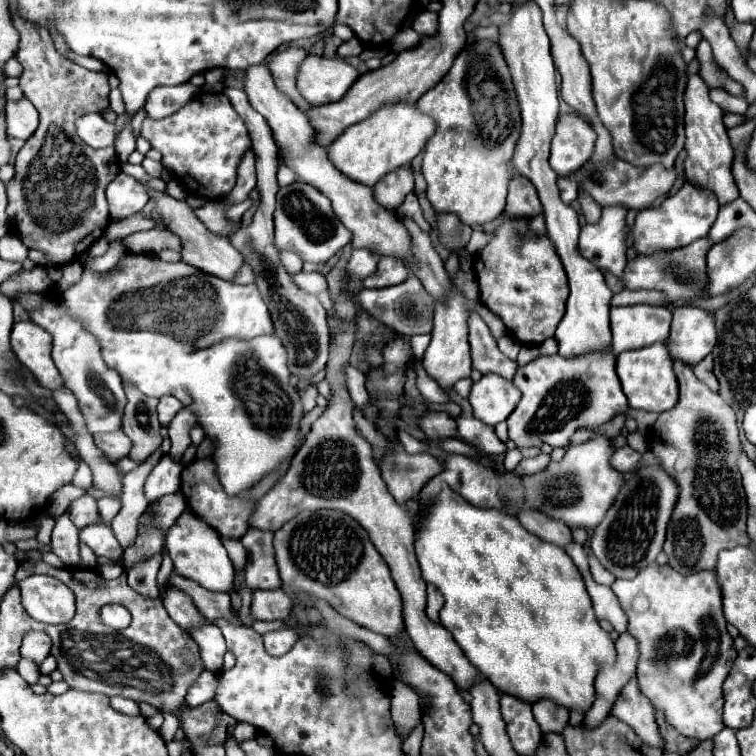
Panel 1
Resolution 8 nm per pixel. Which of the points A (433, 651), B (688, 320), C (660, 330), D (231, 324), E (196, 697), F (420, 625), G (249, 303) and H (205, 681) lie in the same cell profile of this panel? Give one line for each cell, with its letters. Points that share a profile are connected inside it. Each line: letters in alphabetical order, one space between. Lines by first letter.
A F
B
C
D G
E H

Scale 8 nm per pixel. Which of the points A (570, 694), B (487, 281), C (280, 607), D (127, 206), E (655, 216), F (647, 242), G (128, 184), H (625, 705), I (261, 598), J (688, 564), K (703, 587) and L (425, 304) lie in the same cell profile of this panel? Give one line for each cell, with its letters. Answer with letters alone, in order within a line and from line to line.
A
B
C I
D G
E F
H
J
K
L

